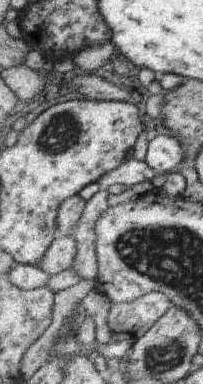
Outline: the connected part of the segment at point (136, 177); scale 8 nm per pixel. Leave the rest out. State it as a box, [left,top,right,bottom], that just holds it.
[97,159,156,191]

